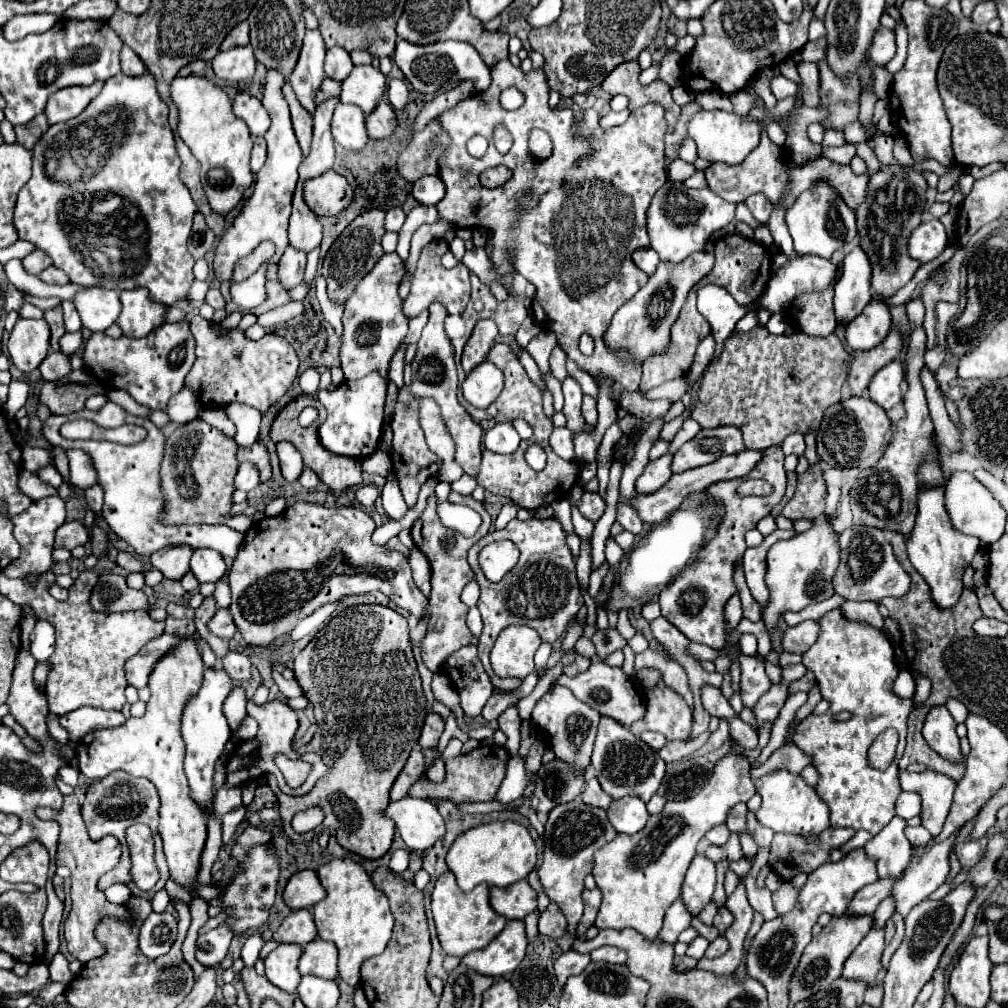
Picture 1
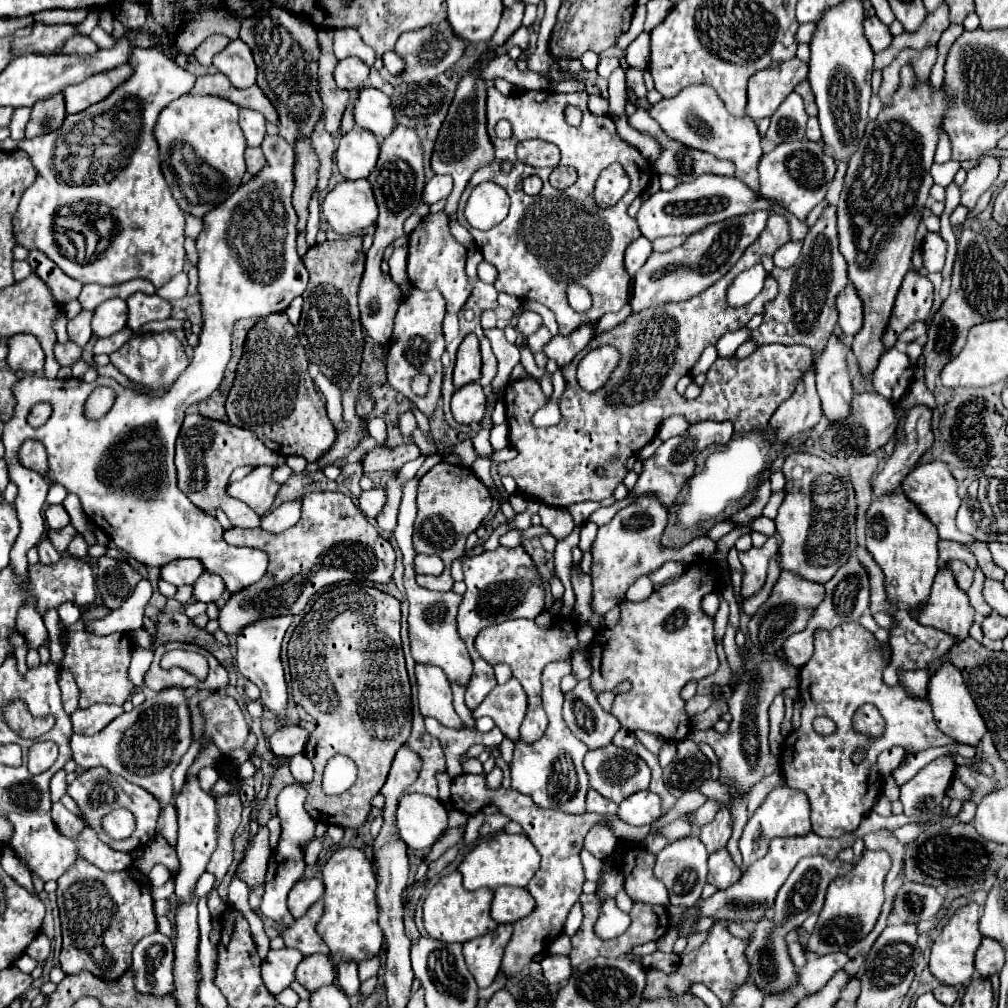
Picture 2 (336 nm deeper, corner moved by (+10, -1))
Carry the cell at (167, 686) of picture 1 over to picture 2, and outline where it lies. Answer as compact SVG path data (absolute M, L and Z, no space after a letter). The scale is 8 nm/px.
M168 687L144 701L140 707L134 707L130 713L122 713L96 735L88 737L74 733L70 739L70 749L72 759L80 769L90 769L96 765L106 767L110 773L122 775L130 783L136 783L152 793L164 809L172 803L174 795L172 773L180 763L180 757L188 751L190 741L192 721L184 689Z

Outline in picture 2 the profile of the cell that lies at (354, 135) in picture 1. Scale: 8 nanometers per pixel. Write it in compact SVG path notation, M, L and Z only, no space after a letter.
M354 127L340 139L336 149L336 163L346 179L356 181L372 173L378 153L378 139L366 129Z

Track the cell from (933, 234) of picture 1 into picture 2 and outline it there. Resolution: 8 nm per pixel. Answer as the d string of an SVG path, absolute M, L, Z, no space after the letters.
M928 233L922 243L922 259L926 271L942 271L944 259L946 259L946 241L940 237L940 233Z

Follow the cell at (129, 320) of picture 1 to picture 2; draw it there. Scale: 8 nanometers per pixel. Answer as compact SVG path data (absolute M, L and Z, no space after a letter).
M134 293L126 299L128 303L128 327L138 331L142 325L150 321L162 321L170 317L170 303L160 299L158 295Z

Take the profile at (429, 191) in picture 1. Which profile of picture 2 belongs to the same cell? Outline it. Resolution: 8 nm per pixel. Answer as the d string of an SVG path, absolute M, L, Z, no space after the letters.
M434 175L426 187L424 187L424 193L422 193L422 203L426 205L434 205L438 203L440 199L446 199L452 191L452 177L448 175Z

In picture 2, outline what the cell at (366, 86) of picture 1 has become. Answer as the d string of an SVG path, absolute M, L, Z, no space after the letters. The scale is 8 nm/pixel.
M362 85L354 103L354 121L358 127L372 131L378 139L384 139L396 125L390 97L372 85Z

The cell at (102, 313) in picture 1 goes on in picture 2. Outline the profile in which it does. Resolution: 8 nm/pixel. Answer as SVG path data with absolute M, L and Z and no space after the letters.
M112 297L100 303L92 317L92 331L96 337L110 337L112 333L126 327L126 301Z

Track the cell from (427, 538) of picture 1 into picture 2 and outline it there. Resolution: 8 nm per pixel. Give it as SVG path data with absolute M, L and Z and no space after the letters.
M440 461L422 479L418 487L418 517L414 523L414 549L424 555L438 555L444 561L444 573L438 577L416 577L420 587L432 591L450 591L454 581L450 577L450 565L466 551L466 537L478 529L492 507L492 495L486 485L474 475L472 469Z

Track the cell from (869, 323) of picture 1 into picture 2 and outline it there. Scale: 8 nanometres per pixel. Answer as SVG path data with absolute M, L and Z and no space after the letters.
M852 283L846 285L846 289L836 299L838 305L838 327L842 329L844 337L852 339L862 329L862 301L854 289Z

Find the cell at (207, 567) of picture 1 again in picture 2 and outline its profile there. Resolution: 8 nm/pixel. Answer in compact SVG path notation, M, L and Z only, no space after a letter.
M204 571L194 583L194 597L196 597L196 601L202 601L202 603L218 601L222 593L224 593L224 581L222 581L222 577L218 577L214 573Z

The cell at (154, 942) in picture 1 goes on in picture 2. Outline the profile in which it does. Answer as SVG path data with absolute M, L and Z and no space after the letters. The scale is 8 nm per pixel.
M156 931L140 939L132 951L132 971L136 989L156 995L172 993L174 989L172 961L174 947L170 937Z

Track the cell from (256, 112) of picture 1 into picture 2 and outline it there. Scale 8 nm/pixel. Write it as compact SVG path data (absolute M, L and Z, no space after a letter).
M240 109L240 127L250 147L258 147L266 135L266 119L254 109Z

